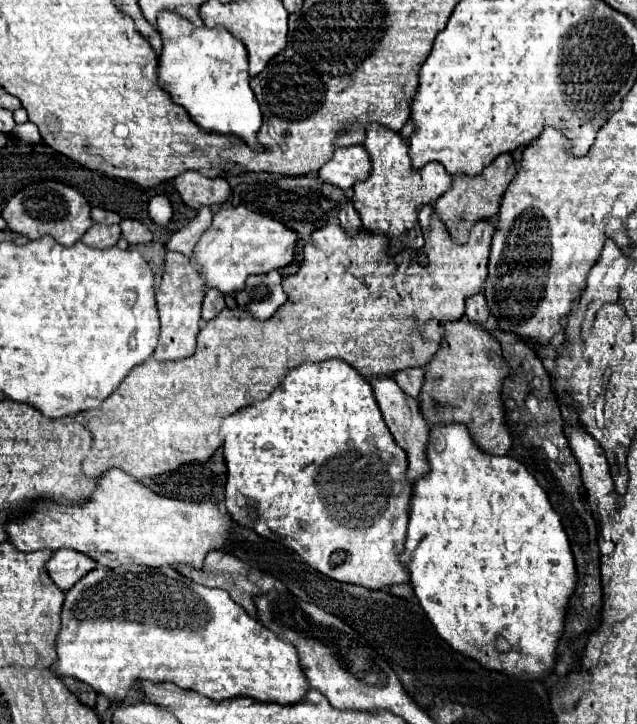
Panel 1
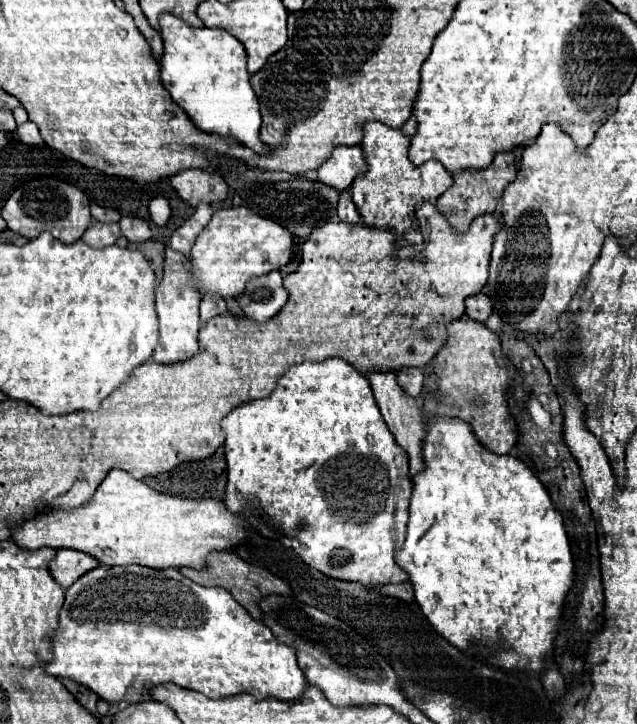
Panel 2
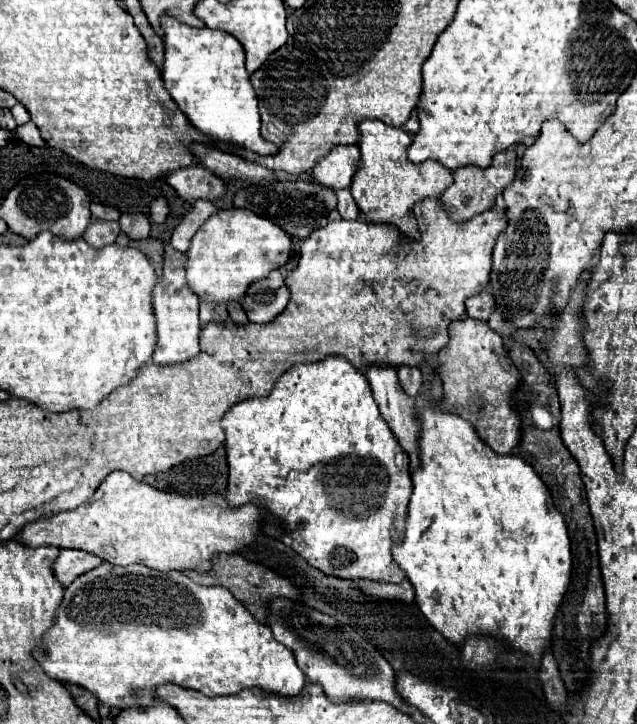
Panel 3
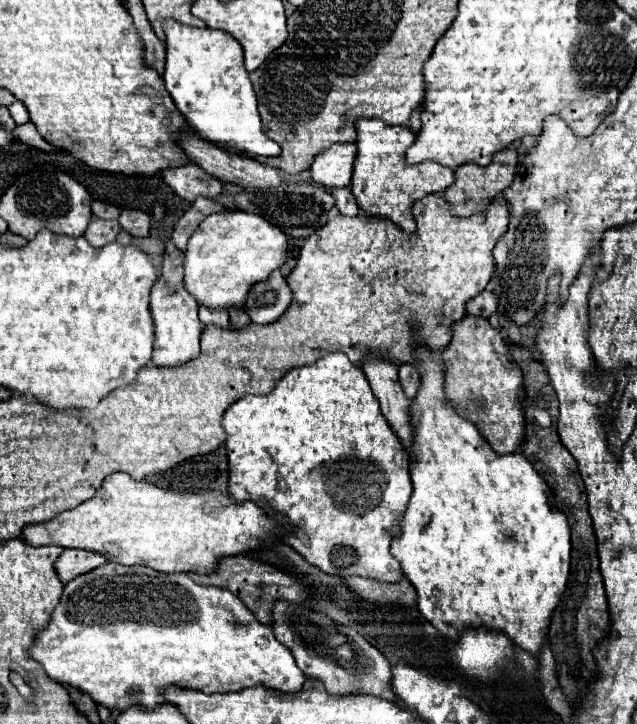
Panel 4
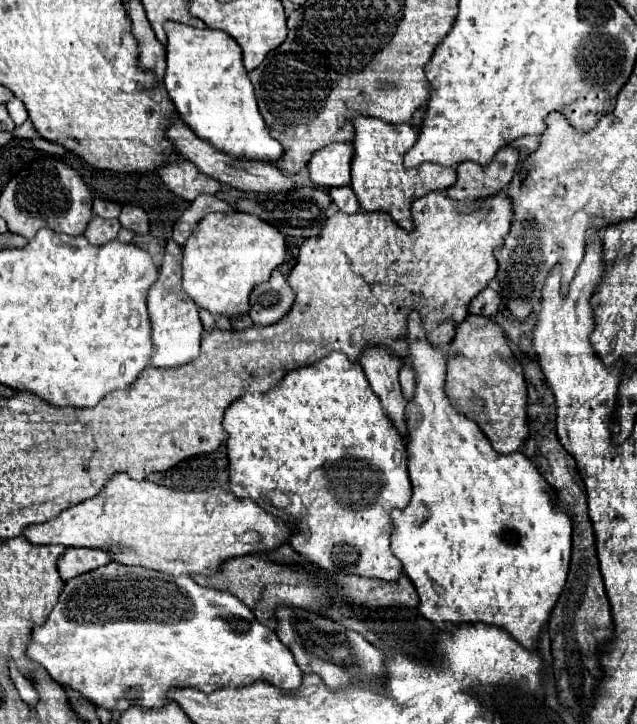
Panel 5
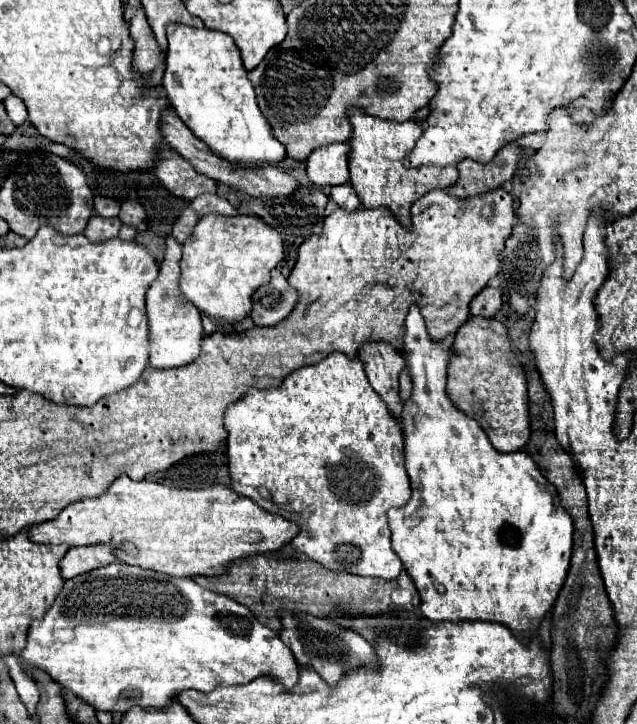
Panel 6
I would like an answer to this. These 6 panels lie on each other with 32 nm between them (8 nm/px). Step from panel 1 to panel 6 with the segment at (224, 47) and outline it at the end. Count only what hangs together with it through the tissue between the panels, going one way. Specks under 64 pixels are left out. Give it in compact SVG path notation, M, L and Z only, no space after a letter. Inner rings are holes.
M184 24L168 28L168 56L162 86L180 120L214 154L230 164L266 166L286 160L286 148L272 136L272 128L258 108L254 86L242 66L240 50L224 32L196 30Z

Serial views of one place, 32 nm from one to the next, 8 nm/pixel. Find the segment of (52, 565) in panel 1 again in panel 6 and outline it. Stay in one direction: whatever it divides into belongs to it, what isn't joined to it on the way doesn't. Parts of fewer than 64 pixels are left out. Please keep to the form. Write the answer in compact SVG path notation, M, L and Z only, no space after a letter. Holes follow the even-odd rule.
M94 544L94 546L76 546L66 552L60 562L62 578L74 578L78 574L102 568L116 562L116 550L112 544Z

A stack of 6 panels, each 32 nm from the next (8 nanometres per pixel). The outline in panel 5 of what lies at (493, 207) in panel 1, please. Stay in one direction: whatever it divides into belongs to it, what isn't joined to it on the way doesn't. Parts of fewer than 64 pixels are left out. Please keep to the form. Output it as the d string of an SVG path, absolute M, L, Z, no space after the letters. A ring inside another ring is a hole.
M504 146L496 154L496 162L480 166L476 162L462 162L456 166L458 180L454 186L446 190L446 194L458 200L460 212L468 212L472 208L472 198L484 198L496 194L510 184L520 152L514 146Z

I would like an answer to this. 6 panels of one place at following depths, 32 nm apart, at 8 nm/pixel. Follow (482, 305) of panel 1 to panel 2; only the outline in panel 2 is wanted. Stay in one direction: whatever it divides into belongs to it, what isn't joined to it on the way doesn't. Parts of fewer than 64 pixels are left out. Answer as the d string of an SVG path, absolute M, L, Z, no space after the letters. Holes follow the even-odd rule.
M484 292L470 296L466 300L466 316L468 318L472 318L476 322L486 322L490 314L492 314L492 302L490 302L490 296L486 296Z

